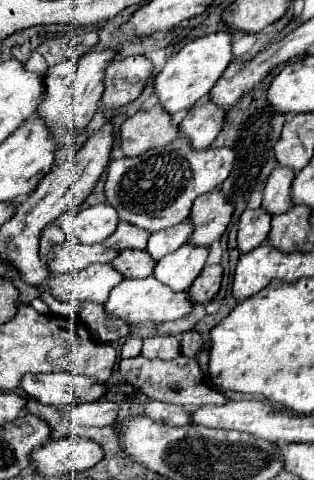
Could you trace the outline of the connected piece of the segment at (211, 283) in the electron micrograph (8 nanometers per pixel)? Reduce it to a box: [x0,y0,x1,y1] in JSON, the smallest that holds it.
[188,265,222,303]

